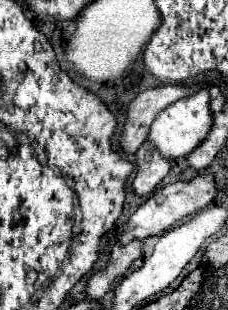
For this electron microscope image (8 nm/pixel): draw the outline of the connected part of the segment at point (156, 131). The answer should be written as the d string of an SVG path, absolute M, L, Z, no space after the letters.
M200 90L194 96L178 100L176 104L164 108L154 120L148 140L158 148L162 156L176 160L192 152L192 148L196 148L196 144L200 144L200 140L208 136L208 128L212 128L212 110L208 108L208 90Z

